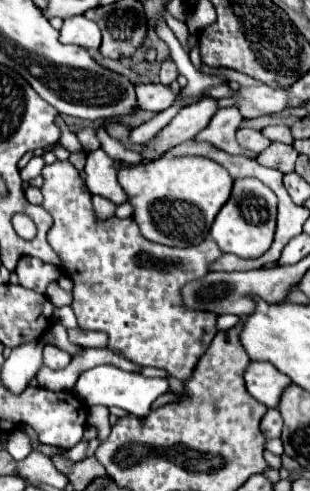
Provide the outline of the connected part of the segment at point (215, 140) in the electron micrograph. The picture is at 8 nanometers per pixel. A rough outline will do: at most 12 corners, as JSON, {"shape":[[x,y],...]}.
{"shape":[[218,109],[196,139],[214,147],[256,157],[240,149],[236,129],[240,109]]}

